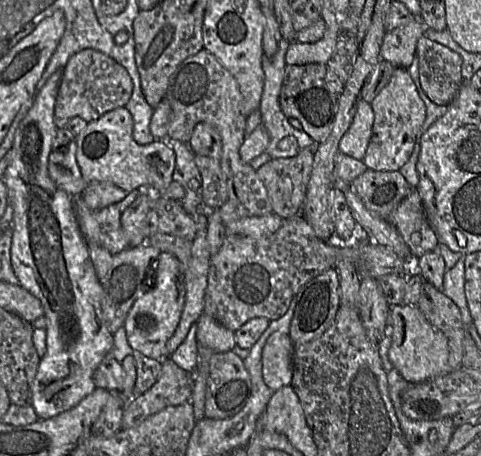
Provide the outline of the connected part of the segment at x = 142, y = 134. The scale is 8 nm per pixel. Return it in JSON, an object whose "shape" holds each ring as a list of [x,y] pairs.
{"shape":[[[141,84],[133,85],[132,96],[125,106],[133,118],[133,138],[140,145],[150,144],[155,140],[150,131],[154,108],[146,101]]]}

